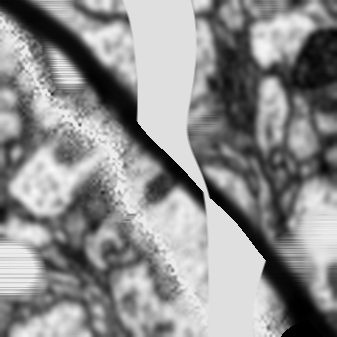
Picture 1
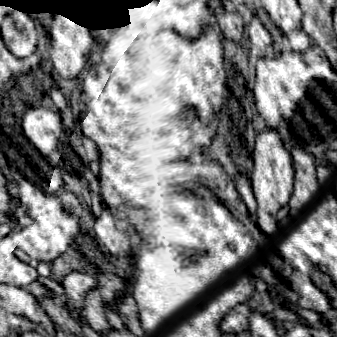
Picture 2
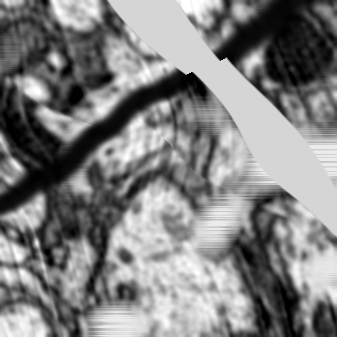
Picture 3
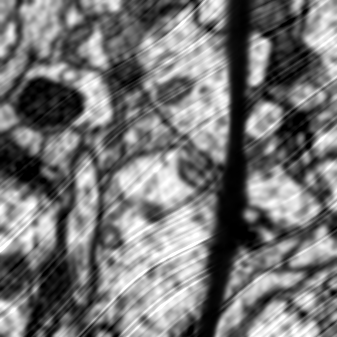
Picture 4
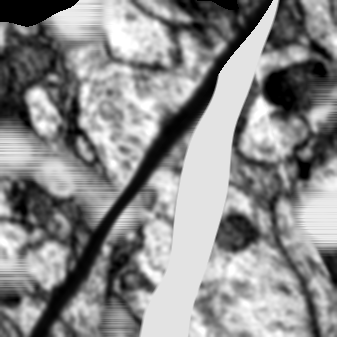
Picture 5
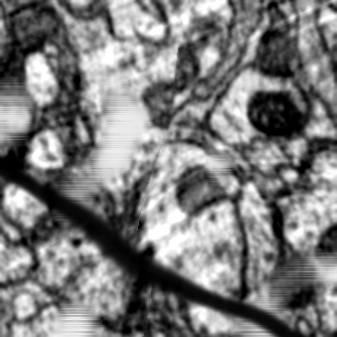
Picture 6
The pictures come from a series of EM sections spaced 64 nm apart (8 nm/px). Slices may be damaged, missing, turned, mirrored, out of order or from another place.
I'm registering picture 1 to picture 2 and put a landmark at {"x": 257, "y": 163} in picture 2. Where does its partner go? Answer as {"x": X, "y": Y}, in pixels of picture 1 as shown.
{"x": 254, "y": 118}

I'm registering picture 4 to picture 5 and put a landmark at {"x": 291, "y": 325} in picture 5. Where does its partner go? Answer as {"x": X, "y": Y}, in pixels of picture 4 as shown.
{"x": 119, "y": 289}

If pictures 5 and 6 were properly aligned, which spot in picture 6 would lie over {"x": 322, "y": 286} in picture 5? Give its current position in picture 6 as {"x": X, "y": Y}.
{"x": 261, "y": 254}

